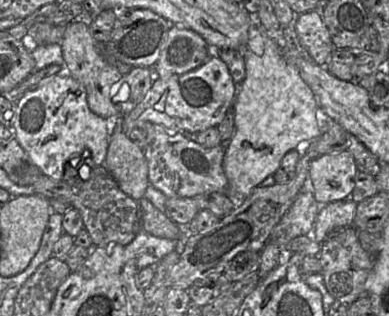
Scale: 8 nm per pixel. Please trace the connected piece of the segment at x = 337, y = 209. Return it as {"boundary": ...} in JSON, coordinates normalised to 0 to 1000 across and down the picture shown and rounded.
{"boundary":[[[902,627],[825,649],[799,737],[805,756],[828,769],[856,731],[905,715],[915,658],[918,642]]]}

